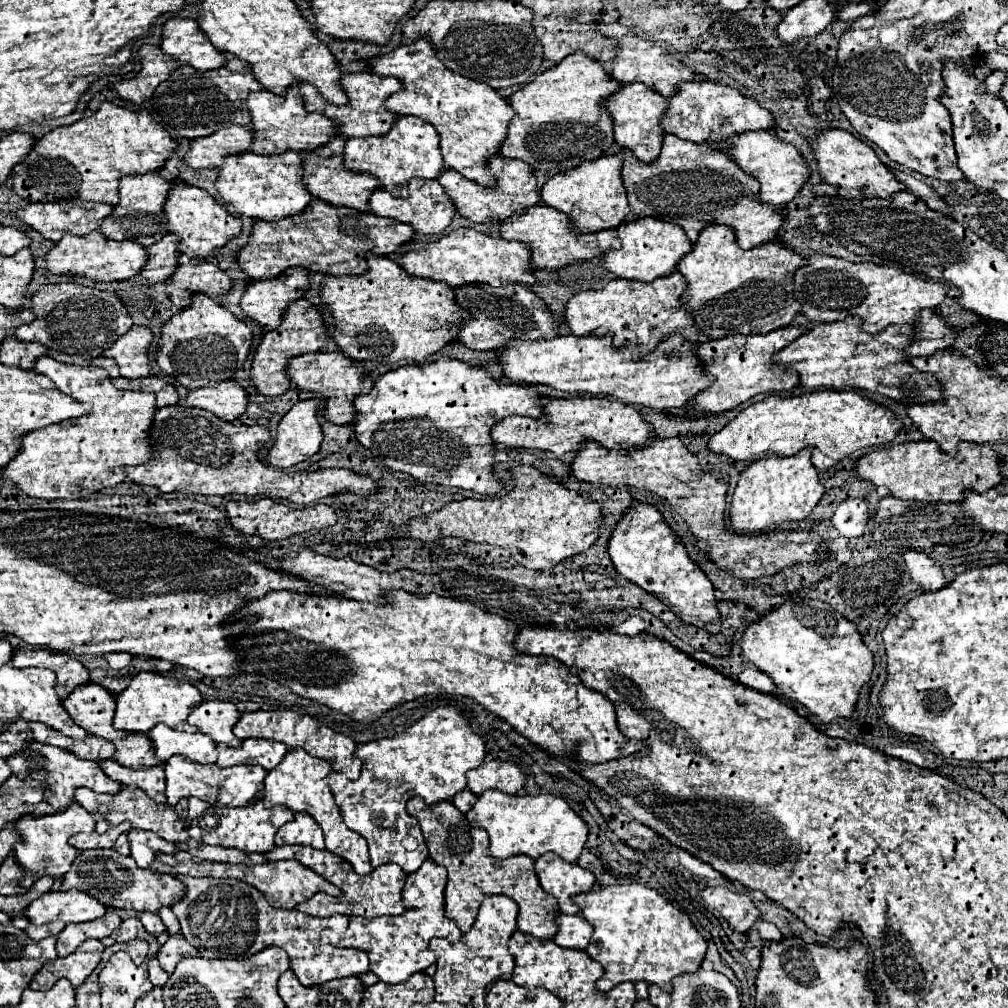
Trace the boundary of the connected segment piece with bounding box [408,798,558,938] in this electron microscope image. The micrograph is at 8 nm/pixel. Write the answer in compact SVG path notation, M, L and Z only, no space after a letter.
M412 798L408 802L408 812L418 818L422 834L426 838L426 846L430 850L430 858L436 864L446 866L448 884L446 884L446 916L458 924L462 932L468 932L476 920L482 898L488 894L504 894L510 896L518 908L518 928L524 934L532 934L536 938L552 938L558 932L556 916L558 902L542 890L534 872L534 860L530 856L512 856L506 860L498 860L490 856L488 834L482 828L474 828L468 824L466 816L452 802L426 804L422 798Z

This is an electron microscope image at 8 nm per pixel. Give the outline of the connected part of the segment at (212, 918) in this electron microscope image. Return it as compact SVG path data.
M182 876L182 884L186 886L186 900L180 900L178 904L172 906L172 912L180 920L182 926L182 936L198 948L202 958L250 958L252 954L258 954L260 950L268 946L278 946L286 950L292 962L292 970L296 978L300 980L302 986L318 986L328 980L336 978L346 978L346 976L358 976L368 972L368 956L362 950L342 950L334 948L332 944L320 942L320 932L324 928L332 928L336 932L344 932L348 928L348 918L346 916L330 916L330 918L314 918L308 916L300 910L284 910L284 908L274 908L266 902L266 898L250 884L232 880L232 878L190 878Z

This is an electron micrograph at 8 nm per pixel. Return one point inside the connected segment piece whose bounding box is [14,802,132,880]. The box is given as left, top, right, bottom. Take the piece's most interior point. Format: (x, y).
(44, 849)

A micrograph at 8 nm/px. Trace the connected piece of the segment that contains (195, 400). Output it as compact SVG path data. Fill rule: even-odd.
M222 382L216 388L200 388L188 394L188 406L196 406L220 416L226 422L238 420L248 406L246 390L238 382Z

